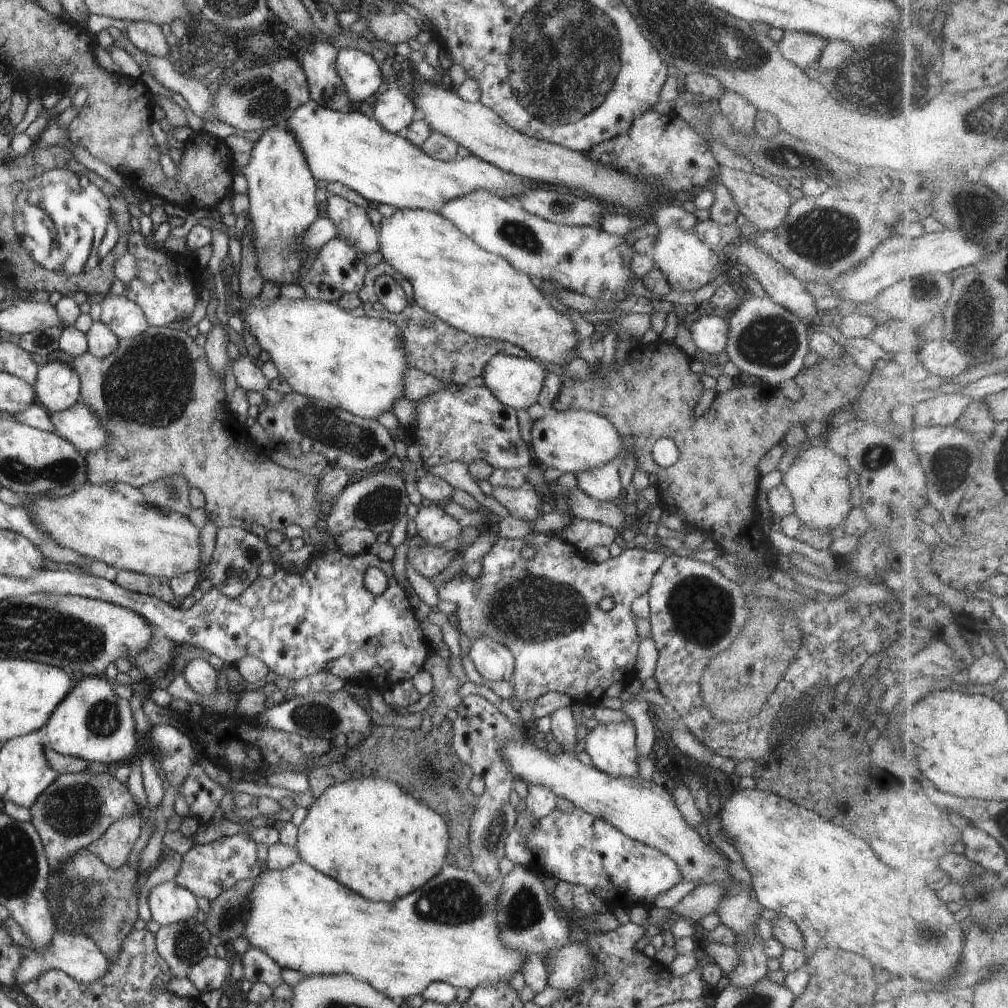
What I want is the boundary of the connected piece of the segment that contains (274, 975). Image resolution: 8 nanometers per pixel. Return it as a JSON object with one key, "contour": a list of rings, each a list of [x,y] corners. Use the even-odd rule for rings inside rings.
{"contour":[[[247,947],[240,956],[242,964],[242,977],[249,982],[260,982],[270,986],[272,989],[279,986],[281,982],[281,967],[275,964],[269,956],[264,955],[258,948]]]}

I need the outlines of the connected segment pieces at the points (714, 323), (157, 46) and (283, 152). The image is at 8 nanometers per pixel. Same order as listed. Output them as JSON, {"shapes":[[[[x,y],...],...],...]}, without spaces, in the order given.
{"shapes":[[[[699,311],[699,316],[690,325],[690,336],[699,350],[711,356],[724,350],[727,332],[726,318]]],[[[131,21],[125,24],[125,34],[131,44],[145,55],[167,58],[169,46],[160,27],[153,23]]],[[[283,123],[265,129],[255,141],[247,164],[238,169],[233,167],[233,174],[244,176],[247,183],[246,193],[249,205],[246,214],[252,222],[254,236],[252,243],[262,280],[271,280],[278,286],[299,284],[296,278],[303,261],[294,253],[294,242],[318,217],[318,206],[315,204],[315,179],[293,133],[290,133]]]]}

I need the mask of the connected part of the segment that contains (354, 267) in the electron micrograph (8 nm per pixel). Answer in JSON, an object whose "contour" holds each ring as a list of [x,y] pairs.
{"contour":[[[333,237],[319,248],[316,258],[311,262],[308,273],[303,276],[299,286],[303,289],[304,296],[308,299],[317,299],[334,303],[343,293],[358,293],[363,286],[364,254],[356,251],[353,245]]]}

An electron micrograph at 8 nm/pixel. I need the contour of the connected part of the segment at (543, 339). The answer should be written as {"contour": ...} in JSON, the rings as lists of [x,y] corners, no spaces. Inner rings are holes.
{"contour":[[[395,209],[389,217],[381,217],[377,234],[377,251],[393,270],[405,278],[405,286],[414,303],[454,329],[472,337],[487,337],[517,345],[525,350],[527,358],[559,366],[580,341],[573,334],[573,323],[569,316],[561,315],[550,307],[545,294],[541,292],[539,281],[515,270],[506,258],[477,246],[439,213],[423,209]]]}

